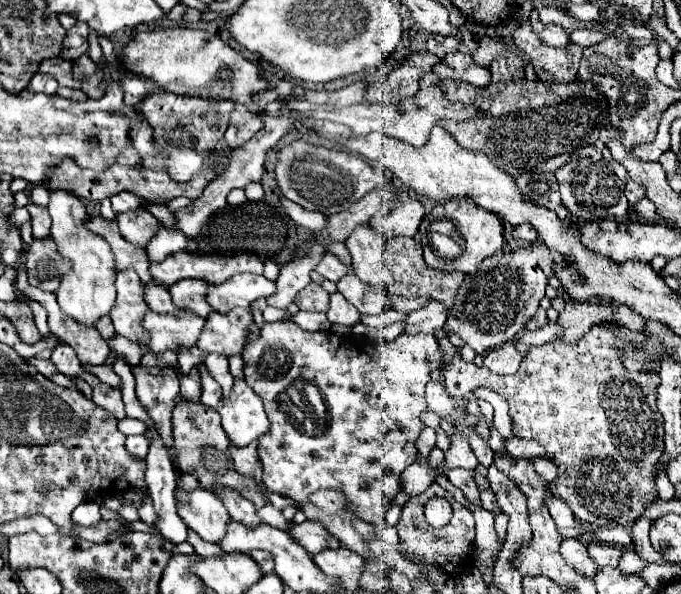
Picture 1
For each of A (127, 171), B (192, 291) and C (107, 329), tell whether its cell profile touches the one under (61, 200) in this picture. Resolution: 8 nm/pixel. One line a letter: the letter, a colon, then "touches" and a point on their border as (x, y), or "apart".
A: touches (68, 193)
B: apart
C: touches (101, 317)

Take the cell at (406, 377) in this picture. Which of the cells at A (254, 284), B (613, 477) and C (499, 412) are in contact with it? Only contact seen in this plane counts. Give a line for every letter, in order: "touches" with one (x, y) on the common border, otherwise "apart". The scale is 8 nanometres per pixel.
A: apart
B: touches (442, 353)
C: apart

